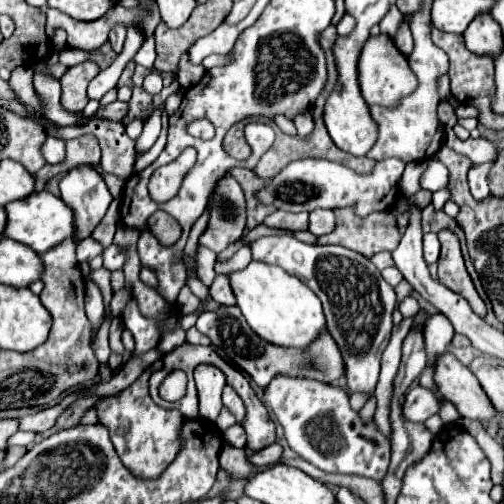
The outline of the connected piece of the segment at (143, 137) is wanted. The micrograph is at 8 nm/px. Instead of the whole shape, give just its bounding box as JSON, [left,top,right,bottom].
[136,108,160,158]

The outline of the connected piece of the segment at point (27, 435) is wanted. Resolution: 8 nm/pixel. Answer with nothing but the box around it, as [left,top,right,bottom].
[8,432,34,446]

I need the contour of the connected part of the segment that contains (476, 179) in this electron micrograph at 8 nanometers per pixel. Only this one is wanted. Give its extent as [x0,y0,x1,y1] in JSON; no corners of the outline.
[468,162,492,200]

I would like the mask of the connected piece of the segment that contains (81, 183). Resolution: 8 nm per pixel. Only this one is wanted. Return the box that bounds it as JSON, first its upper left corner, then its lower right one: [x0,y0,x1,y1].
[60,166,112,238]

